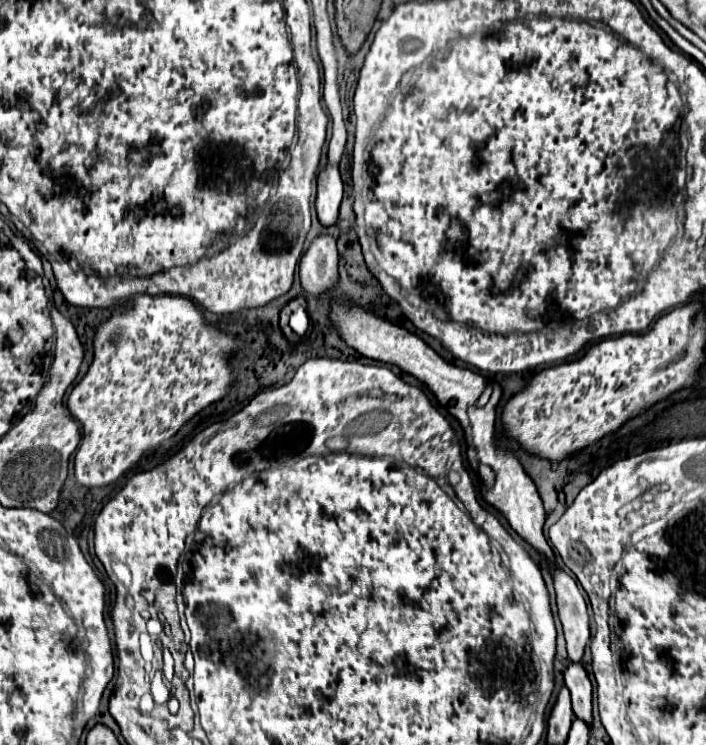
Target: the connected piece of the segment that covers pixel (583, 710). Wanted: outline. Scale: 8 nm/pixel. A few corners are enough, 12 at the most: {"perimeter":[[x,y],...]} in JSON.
{"perimeter":[[583,665],[565,669],[573,713],[591,729],[591,681]]}

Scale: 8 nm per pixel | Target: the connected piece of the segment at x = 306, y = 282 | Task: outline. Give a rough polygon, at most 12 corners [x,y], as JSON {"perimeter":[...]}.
{"perimeter":[[331,235],[317,237],[299,263],[301,287],[319,297],[339,281]]}

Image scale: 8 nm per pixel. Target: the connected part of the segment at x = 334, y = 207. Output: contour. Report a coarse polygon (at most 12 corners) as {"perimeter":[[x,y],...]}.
{"perimeter":[[339,169],[319,173],[315,211],[323,227],[337,223],[343,181]]}

